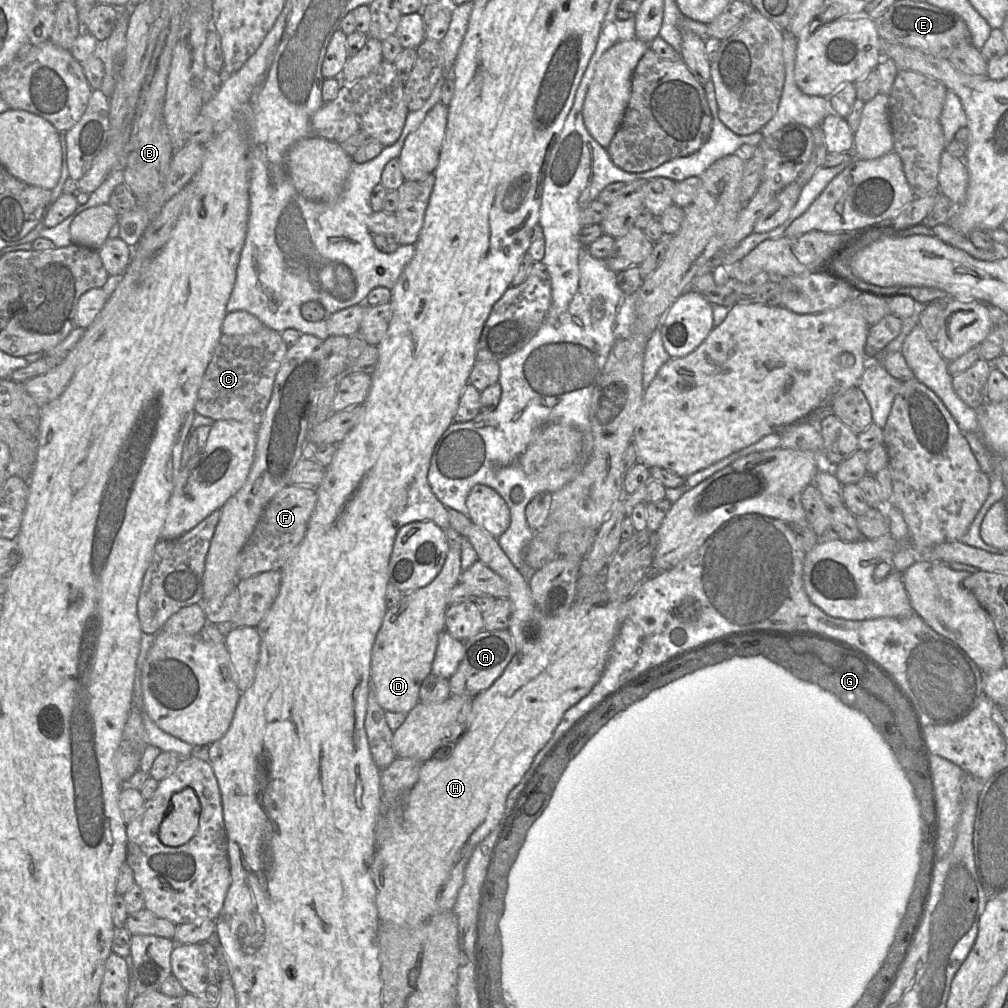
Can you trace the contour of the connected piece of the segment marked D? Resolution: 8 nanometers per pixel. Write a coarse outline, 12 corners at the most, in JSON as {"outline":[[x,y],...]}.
{"outline":[[450,547],[429,585],[387,609],[370,679],[385,712],[408,714],[460,582]]}

